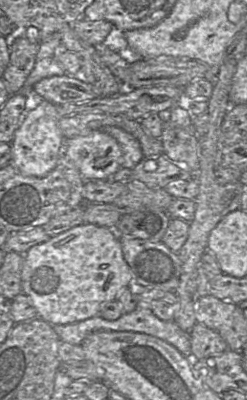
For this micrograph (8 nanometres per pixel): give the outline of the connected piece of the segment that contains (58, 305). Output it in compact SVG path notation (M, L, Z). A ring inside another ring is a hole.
M84 223L31 247L24 255L21 286L22 293L31 298L40 319L50 325L65 325L99 316L103 305L116 300L118 292L133 286L133 281L115 230Z

